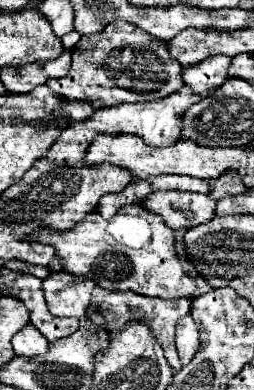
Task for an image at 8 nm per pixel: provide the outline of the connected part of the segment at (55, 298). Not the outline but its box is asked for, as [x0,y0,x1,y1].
[43,271,93,317]

